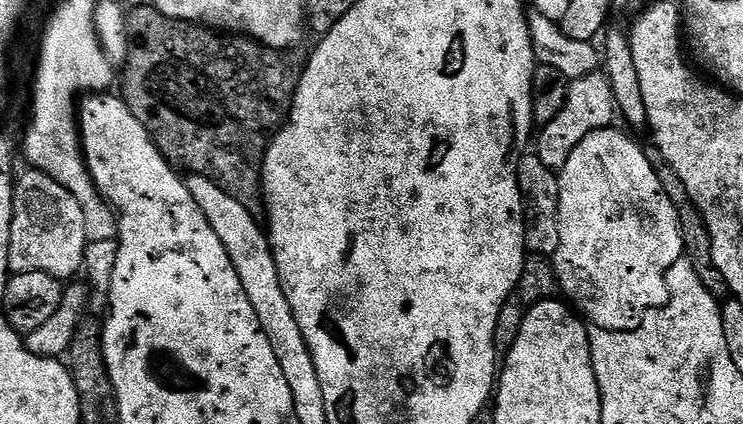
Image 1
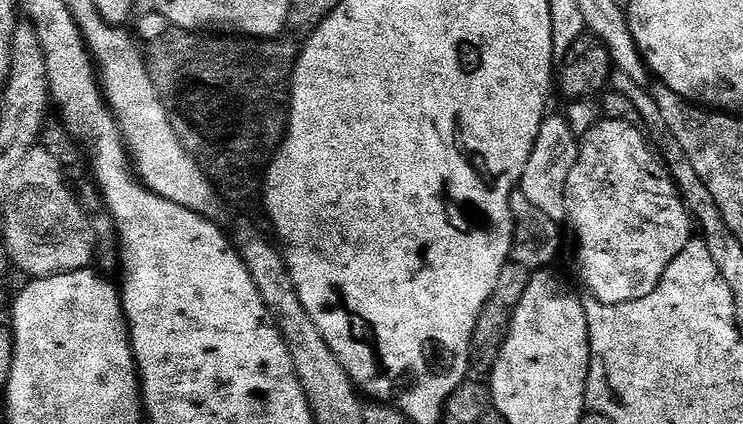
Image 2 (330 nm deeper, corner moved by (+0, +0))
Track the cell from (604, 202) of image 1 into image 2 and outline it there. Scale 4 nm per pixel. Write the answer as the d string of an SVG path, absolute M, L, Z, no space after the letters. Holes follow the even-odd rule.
M601 119L580 140L580 153L566 182L567 223L572 224L580 245L576 268L588 287L587 295L603 304L621 304L646 298L662 282L670 262L682 254L694 236L694 221L668 169L654 151L647 135L626 122Z

